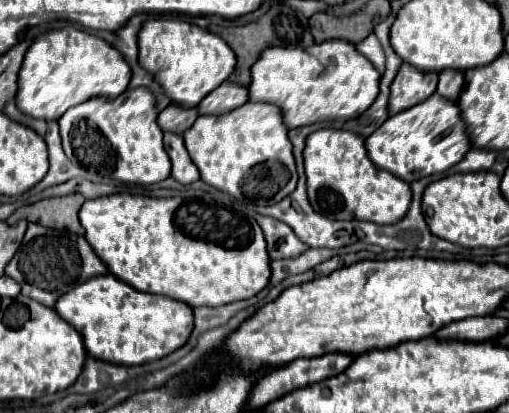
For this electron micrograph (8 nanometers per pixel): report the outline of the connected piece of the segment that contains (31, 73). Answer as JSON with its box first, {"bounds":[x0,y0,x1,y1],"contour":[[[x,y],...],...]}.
{"bounds":[16,26,130,120],"contour":[[[66,26],[60,30],[50,30],[44,38],[36,40],[28,48],[24,62],[22,62],[22,70],[18,74],[16,104],[24,114],[30,114],[32,118],[58,120],[68,108],[82,104],[88,98],[94,98],[94,96],[116,98],[116,96],[120,96],[126,90],[128,82],[130,82],[130,66],[126,64],[122,54],[118,54],[118,50],[114,50],[108,42],[104,42],[98,36],[92,36],[92,34],[78,30],[74,26]]]}

